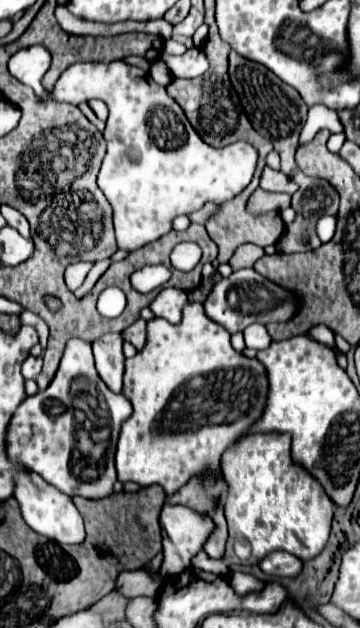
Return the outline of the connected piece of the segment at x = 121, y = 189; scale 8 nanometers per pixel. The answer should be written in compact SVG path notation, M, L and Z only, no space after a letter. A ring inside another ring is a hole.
M124 61L74 63L58 77L52 91L42 87L36 97L72 105L96 97L108 105L110 115L104 129L108 151L96 183L114 209L116 245L122 251L166 235L178 215L198 211L208 201L234 199L254 175L258 153L250 143L236 141L222 149L206 145L166 89L146 71Z

